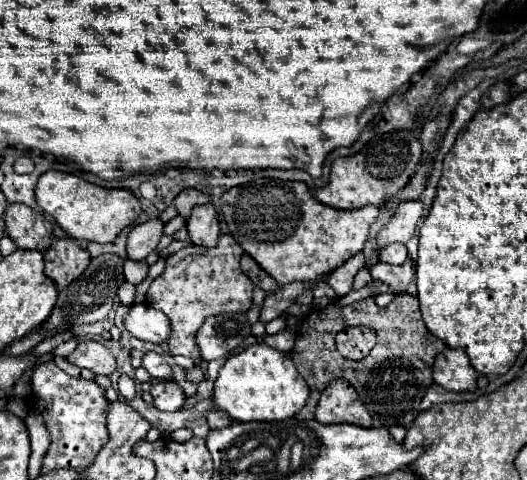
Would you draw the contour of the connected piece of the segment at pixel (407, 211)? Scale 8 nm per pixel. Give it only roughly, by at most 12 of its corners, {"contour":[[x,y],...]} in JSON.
{"contour":[[404,201],[376,235],[378,245],[408,243],[424,207]]}

